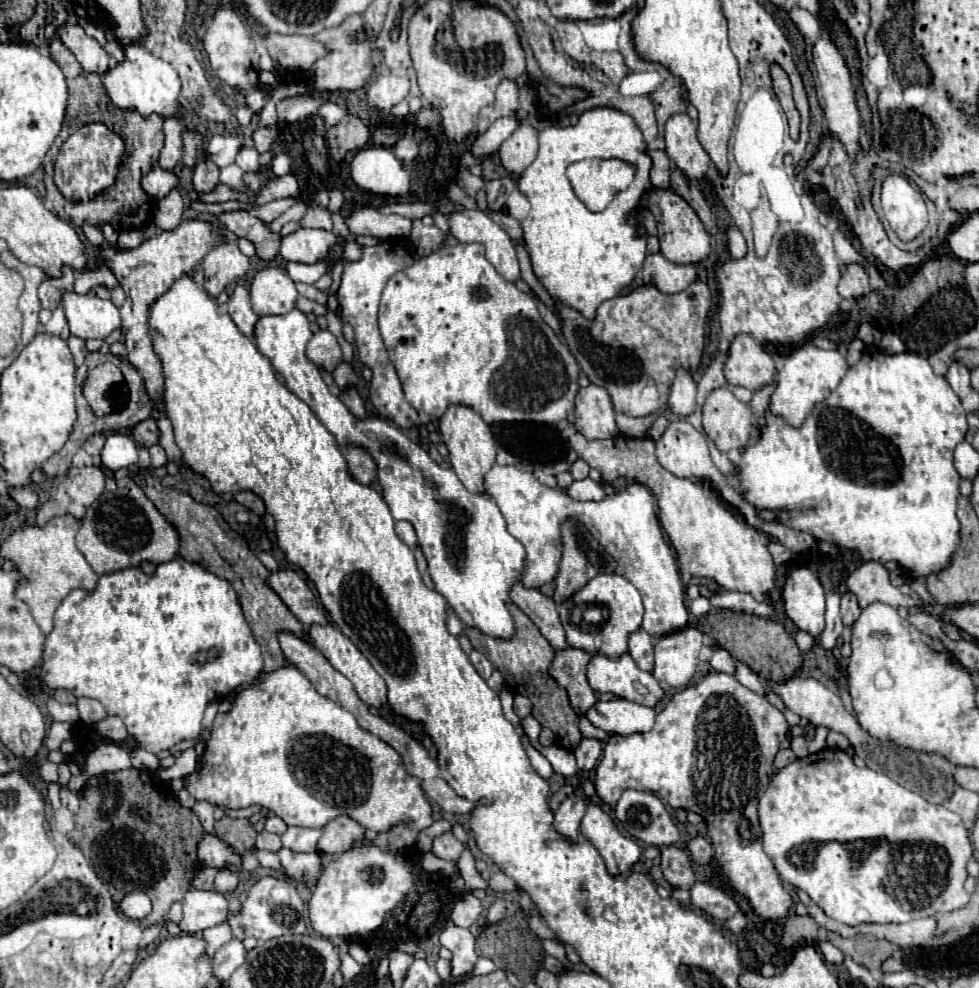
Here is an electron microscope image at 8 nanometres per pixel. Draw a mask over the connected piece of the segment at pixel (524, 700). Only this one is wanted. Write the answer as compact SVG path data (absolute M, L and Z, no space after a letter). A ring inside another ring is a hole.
M516 695L516 697L514 697L514 711L516 711L516 715L518 715L520 719L528 717L528 715L530 715L530 711L532 711L530 699L528 699L528 697L524 697L524 695Z

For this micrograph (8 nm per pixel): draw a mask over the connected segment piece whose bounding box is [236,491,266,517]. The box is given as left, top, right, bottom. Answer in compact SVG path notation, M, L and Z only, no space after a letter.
M242 491L242 493L238 493L238 495L236 495L236 501L242 503L246 509L254 511L254 513L260 515L260 517L264 517L264 513L266 513L266 509L264 509L264 501L262 501L258 495L250 493L250 491Z

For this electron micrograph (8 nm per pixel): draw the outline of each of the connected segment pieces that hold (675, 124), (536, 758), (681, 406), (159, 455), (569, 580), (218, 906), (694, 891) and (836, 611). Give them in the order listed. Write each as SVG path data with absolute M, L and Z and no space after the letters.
M676 113L664 127L666 153L688 177L702 177L708 171L708 153L696 137L696 121L688 113Z
M524 737L522 741L524 741L526 753L528 753L528 757L530 757L530 763L532 763L532 767L536 769L536 773L538 773L540 777L544 777L544 779L550 779L550 775L554 773L554 771L552 771L552 765L550 765L550 761L548 761L546 757L542 757L542 755L540 755L540 751L538 751L538 749L534 749L526 737Z
M678 369L668 399L668 409L678 415L690 415L696 407L696 383L688 369Z
M158 443L152 445L148 451L150 451L150 457L152 457L152 467L154 467L154 469L168 463L168 461L166 461L166 455L164 455L164 449L162 449Z
M566 519L562 523L562 559L560 559L560 567L554 579L554 601L560 603L560 599L566 599L568 595L574 595L580 587L584 587L584 583L588 583L588 579L592 579L594 575L598 575L600 571L604 573L614 573L616 569L616 561L604 551L604 547L592 537L592 533L576 519Z
M188 891L184 897L184 919L180 929L188 935L200 933L208 927L216 927L228 917L228 901L218 891Z
M696 881L694 887L690 889L690 895L692 895L692 907L700 909L702 913L706 913L716 921L718 919L726 921L738 911L738 905L734 903L734 899L730 899L722 889L710 883Z
M838 589L826 593L826 629L822 631L822 647L832 649L836 639L842 633L842 617L840 617L840 595Z

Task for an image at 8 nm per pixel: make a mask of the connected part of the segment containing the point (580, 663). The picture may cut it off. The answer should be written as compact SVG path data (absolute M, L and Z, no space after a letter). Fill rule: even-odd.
M568 647L556 651L549 668L549 674L566 689L572 709L578 715L584 715L598 701L586 679L586 665L590 657L592 655L582 649Z

